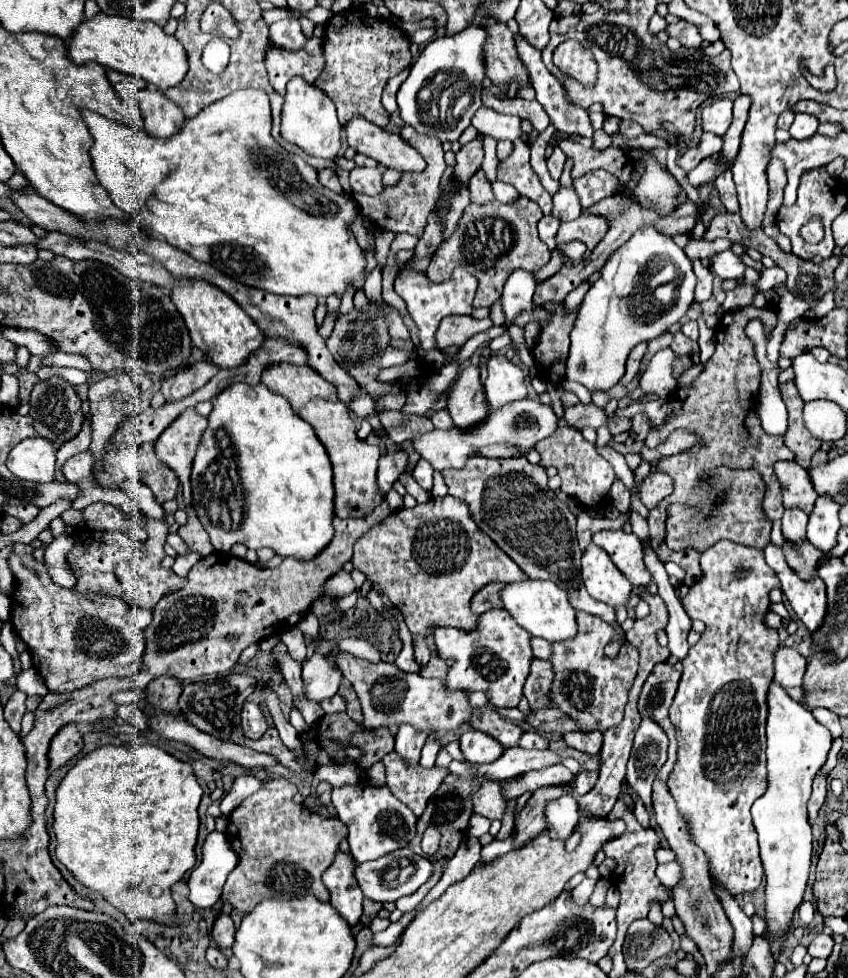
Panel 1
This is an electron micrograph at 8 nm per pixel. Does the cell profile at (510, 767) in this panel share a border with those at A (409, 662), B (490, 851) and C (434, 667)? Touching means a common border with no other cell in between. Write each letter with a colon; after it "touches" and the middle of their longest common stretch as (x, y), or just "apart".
A: apart
B: apart
C: apart

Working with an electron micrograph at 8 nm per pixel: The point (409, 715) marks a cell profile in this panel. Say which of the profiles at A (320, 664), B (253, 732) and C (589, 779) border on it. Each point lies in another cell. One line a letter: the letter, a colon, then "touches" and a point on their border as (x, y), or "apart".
A: touches (340, 670)
B: apart
C: apart

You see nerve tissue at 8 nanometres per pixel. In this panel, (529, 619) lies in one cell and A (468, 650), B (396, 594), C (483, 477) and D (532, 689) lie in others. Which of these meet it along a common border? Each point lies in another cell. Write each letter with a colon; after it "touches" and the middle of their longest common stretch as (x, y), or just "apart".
A: touches (517, 622)
B: touches (516, 581)
C: touches (558, 586)
D: apart

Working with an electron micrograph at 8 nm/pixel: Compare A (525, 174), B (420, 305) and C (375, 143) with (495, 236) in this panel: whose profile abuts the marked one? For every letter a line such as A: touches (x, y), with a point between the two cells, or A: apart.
A: touches (533, 204)
B: touches (450, 275)
C: apart

